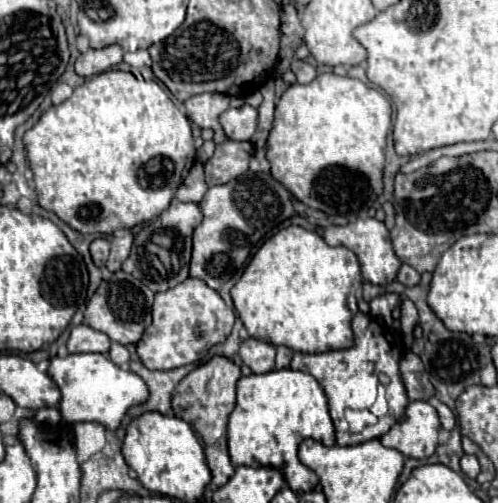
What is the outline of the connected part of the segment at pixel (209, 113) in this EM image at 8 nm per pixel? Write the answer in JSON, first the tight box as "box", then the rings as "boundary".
{"box":[185,94,229,144],"boundary":[[[197,94],[185,100],[185,112],[189,120],[193,120],[199,128],[211,128],[215,132],[215,144],[225,140],[223,128],[219,124],[219,116],[229,108],[227,94]]]}

